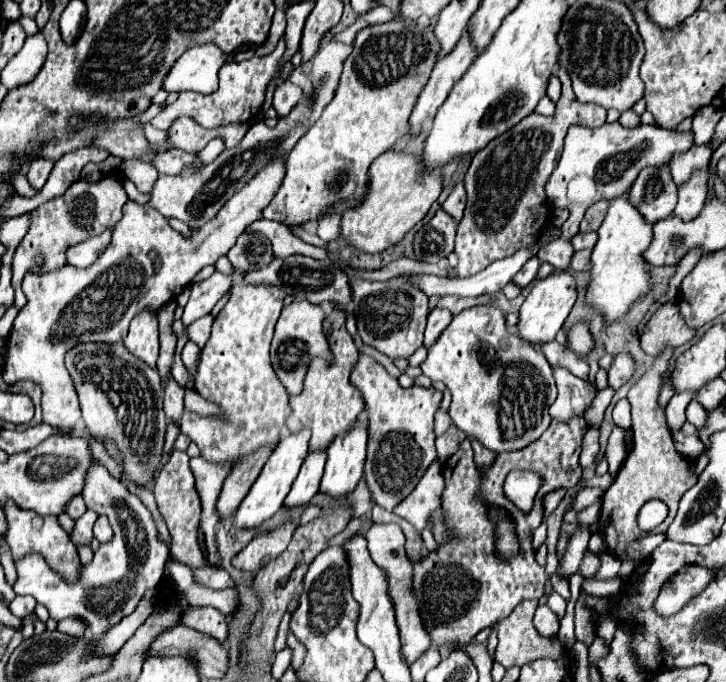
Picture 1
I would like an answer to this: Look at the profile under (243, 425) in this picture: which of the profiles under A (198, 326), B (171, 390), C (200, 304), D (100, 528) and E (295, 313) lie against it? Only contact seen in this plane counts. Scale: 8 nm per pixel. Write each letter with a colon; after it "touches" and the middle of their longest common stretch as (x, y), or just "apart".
A: touches (208, 336)
B: touches (180, 417)
C: touches (232, 282)
D: apart
E: touches (270, 358)

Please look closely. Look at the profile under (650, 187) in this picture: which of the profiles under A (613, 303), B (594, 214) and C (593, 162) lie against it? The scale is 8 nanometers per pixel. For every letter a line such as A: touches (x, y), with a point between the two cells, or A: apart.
A: touches (637, 209)
B: apart
C: touches (643, 168)

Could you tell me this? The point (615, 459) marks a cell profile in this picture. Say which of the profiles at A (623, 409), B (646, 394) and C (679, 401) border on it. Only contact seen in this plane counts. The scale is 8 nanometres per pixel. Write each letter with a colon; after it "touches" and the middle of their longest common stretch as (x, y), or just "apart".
A: touches (620, 427)
B: touches (621, 465)
C: apart

